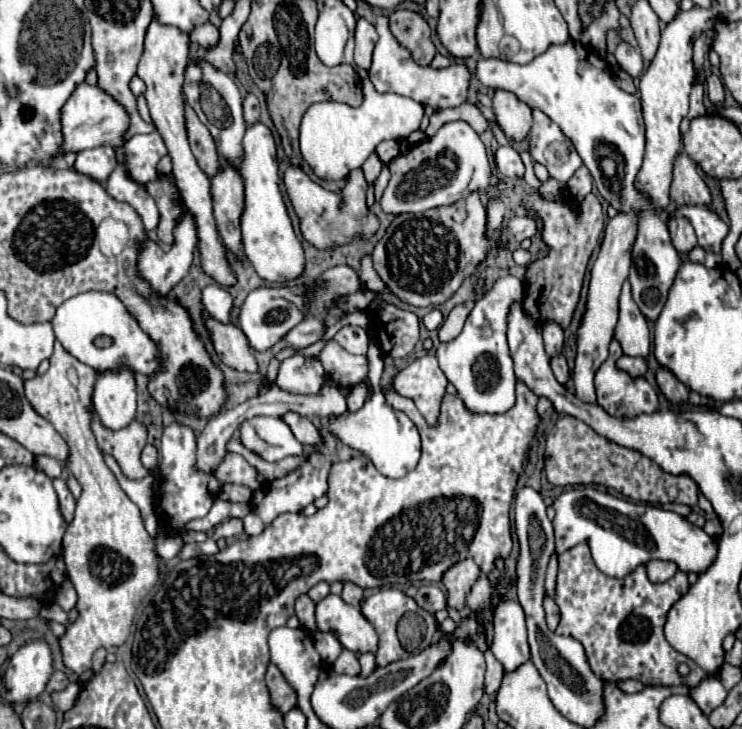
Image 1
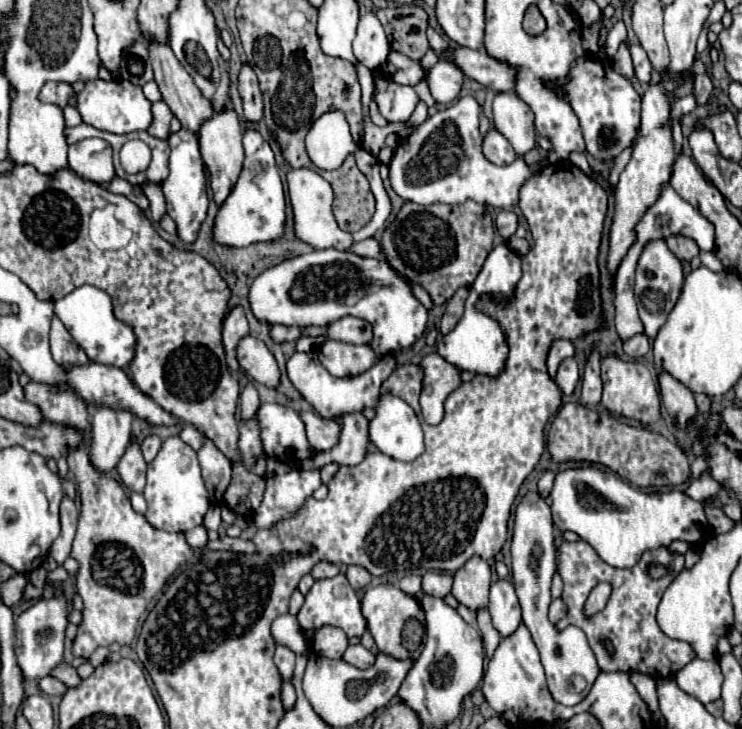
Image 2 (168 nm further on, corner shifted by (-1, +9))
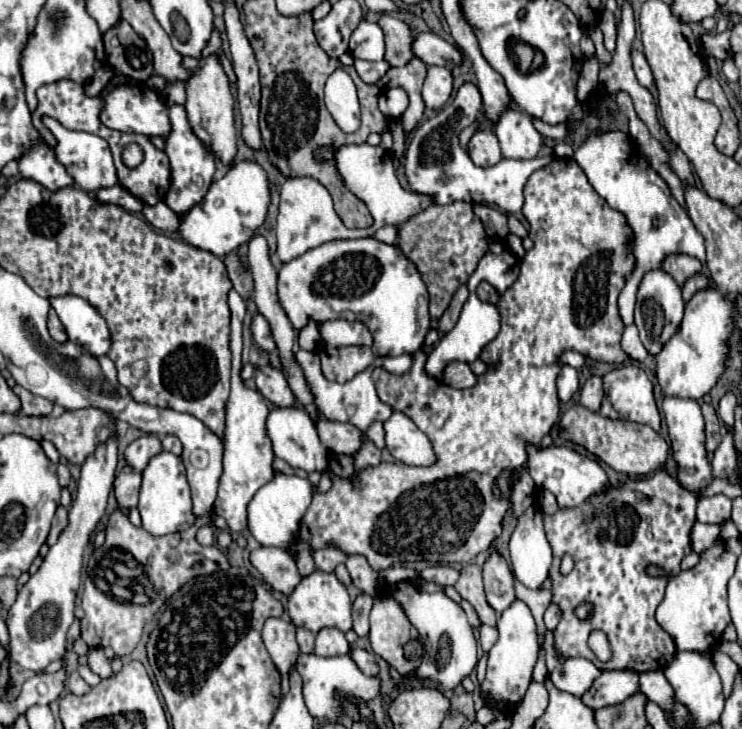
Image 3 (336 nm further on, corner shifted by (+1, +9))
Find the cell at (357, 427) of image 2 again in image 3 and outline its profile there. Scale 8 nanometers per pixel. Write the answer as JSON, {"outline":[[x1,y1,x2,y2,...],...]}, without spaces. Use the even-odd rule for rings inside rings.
{"outline":[[363,437,359,451,353,453,353,463,357,469,365,469,369,465,381,463,381,451,375,447,375,443,369,437]]}

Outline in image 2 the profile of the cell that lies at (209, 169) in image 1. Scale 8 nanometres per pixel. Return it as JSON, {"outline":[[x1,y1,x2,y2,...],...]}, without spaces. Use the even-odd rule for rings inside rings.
{"outline":[[149,41,147,49,149,49,149,57,153,63,153,71,155,71,155,81,163,93,163,101,169,105,169,109,181,121,181,125,197,135,201,123,213,115,213,105,209,105,209,99,205,99,203,93,197,89,193,77,189,77,187,69,177,61,177,57,173,55,167,43]]}

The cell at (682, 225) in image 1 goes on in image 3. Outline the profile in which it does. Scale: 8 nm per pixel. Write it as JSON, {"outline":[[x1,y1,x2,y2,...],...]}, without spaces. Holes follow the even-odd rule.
{"outline":[[671,253,663,261,663,269,671,273,679,285,683,285,683,281,687,281,687,277,691,277,691,273,697,273,701,267,703,265,699,263,697,257,685,253]]}

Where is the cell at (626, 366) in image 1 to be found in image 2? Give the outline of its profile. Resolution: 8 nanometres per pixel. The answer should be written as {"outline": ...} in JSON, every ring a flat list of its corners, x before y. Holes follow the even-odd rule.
{"outline":[[639,333,637,337,631,337,629,341,623,341,623,351,633,359,641,359,649,351,649,339,643,333]]}

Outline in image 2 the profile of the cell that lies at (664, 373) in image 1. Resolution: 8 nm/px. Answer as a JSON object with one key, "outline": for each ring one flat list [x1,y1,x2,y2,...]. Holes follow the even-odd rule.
{"outline":[[669,373,659,375,659,389,663,405,673,419,677,427,687,427,687,423,697,415,697,405,693,399,693,393,681,385,677,379,673,379]]}

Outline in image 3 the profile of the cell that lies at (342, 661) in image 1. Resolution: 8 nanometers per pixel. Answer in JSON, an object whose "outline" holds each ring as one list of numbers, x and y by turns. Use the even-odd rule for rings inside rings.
{"outline":[[353,647,353,649,349,651,349,655,351,655,351,659,357,663,357,667,359,667,365,675,377,675,377,673,379,673,379,667,377,667,377,663,375,663,375,657,373,657,371,653,367,653,365,649]]}

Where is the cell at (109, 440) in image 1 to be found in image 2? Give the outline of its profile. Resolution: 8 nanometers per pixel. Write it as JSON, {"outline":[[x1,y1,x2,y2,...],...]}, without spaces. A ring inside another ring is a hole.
{"outline":[[137,443,129,445,123,459,117,465,117,473,121,477,121,483,129,489,129,491,137,491,141,493,145,487,145,471,147,471,147,463,141,455,141,449]]}

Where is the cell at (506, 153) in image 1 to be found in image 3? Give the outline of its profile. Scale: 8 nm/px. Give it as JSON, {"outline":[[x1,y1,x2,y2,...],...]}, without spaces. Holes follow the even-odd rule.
{"outline":[[477,131,469,141,467,149,471,153,471,159,479,167,491,167,503,159,499,141,493,131]]}

